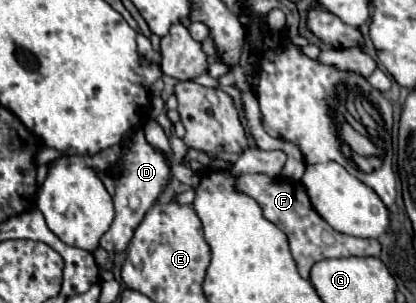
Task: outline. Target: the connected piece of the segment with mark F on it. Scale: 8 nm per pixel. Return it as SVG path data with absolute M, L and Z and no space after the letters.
M241 175L237 179L237 189L253 197L261 209L263 215L275 223L287 237L289 237L289 247L293 253L293 259L297 263L299 275L309 279L309 269L315 261L329 259L329 257L379 257L381 247L377 239L357 239L343 235L335 231L329 223L325 223L319 213L311 207L311 201L305 193L305 187L297 181L285 181L285 179L273 179L269 175Z

